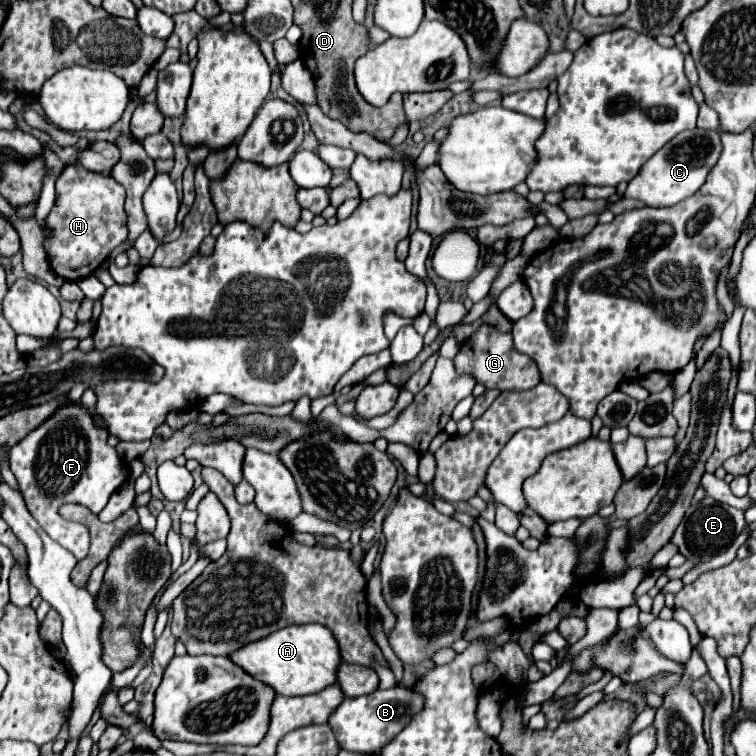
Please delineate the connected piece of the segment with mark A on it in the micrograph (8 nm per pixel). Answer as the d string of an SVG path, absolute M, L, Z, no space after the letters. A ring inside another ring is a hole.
M300 625L274 631L256 643L244 645L240 651L232 651L228 659L232 659L232 663L252 675L256 681L272 687L276 695L284 697L318 693L336 683L336 669L342 661L336 639L326 631L326 627L320 625Z

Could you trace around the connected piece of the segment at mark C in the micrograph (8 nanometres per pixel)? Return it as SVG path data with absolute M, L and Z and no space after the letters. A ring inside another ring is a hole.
M690 129L676 135L668 145L664 145L654 157L648 159L648 163L642 167L640 175L628 183L628 189L624 197L638 199L648 207L670 207L676 205L690 195L694 195L708 175L708 171L718 163L722 151L720 133L718 131L706 131L706 129Z

